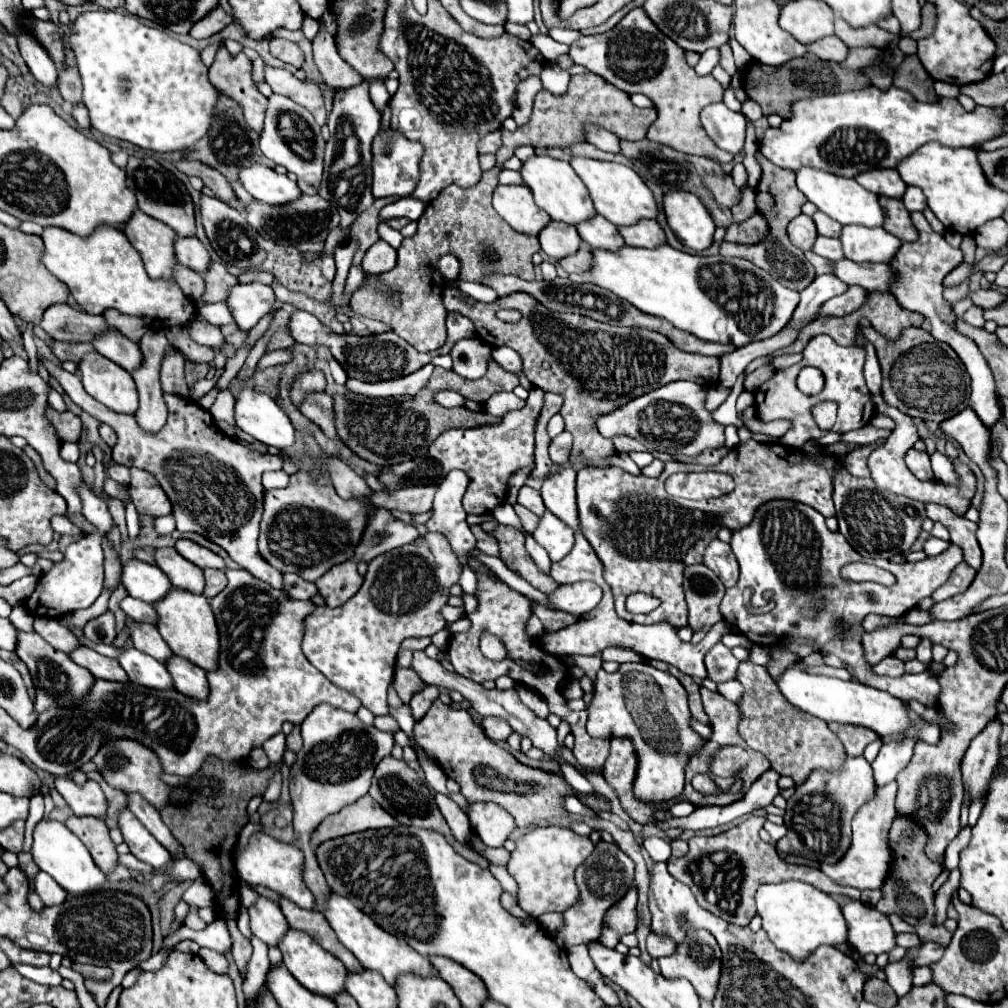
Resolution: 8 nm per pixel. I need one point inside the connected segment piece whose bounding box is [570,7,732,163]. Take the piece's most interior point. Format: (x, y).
(635, 56)

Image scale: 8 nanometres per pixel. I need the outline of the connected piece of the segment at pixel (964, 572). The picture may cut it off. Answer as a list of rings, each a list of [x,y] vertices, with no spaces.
[[[958,563],[948,579],[948,583],[944,583],[939,589],[932,594],[934,601],[944,601],[958,593],[964,593],[970,586],[976,576],[975,571],[968,563]]]

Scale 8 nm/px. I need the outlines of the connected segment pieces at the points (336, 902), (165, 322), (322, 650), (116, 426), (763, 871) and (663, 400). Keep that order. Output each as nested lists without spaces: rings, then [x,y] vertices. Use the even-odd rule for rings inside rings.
[[[334,891],[326,903],[326,919],[332,925],[332,929],[336,931],[340,943],[356,955],[356,959],[362,963],[362,967],[382,973],[382,977],[390,985],[394,985],[398,975],[402,975],[402,973],[412,973],[412,975],[422,975],[422,977],[436,975],[436,969],[432,967],[428,957],[420,957],[416,951],[412,951],[412,947],[408,947],[394,935],[380,929],[376,923],[372,923],[372,919],[368,919],[368,915],[364,915],[346,897],[340,897]]]
[[[46,227],[42,241],[46,247],[42,263],[70,287],[72,297],[86,313],[104,313],[108,307],[114,307],[120,313],[144,319],[148,327],[156,329],[188,327],[196,317],[196,303],[190,303],[174,281],[148,279],[140,253],[134,251],[120,229],[98,227],[90,237],[78,237],[64,229]]]
[[[428,531],[420,535],[414,543],[408,543],[396,551],[388,551],[368,563],[368,573],[360,591],[350,597],[344,605],[330,609],[318,607],[306,619],[306,633],[302,641],[302,651],[310,659],[310,663],[336,687],[356,695],[364,707],[368,707],[376,717],[390,715],[386,691],[394,679],[394,659],[400,643],[406,637],[432,637],[440,629],[446,627],[442,617],[442,607],[448,605],[450,587],[460,579],[460,561],[456,559],[448,539],[442,533]]]
[[[40,357],[40,363],[78,407],[96,417],[100,423],[108,423],[116,431],[118,443],[112,449],[112,459],[116,463],[150,471],[160,481],[162,489],[172,501],[172,513],[176,517],[178,531],[196,531],[208,537],[224,547],[242,569],[270,583],[274,589],[284,589],[282,573],[260,557],[256,543],[264,495],[260,477],[264,471],[278,471],[282,467],[282,461],[276,455],[262,455],[240,445],[238,441],[232,441],[216,427],[208,411],[200,409],[192,399],[180,399],[178,395],[166,395],[166,405],[170,411],[168,423],[156,435],[148,435],[146,431],[140,431],[134,415],[110,411],[100,401],[90,397],[78,375],[68,373],[46,357]]]
[[[750,815],[744,823],[732,827],[720,835],[692,837],[688,841],[690,851],[684,857],[670,857],[668,859],[670,875],[674,879],[678,879],[680,883],[686,883],[692,889],[700,907],[708,909],[710,913],[714,913],[722,919],[736,923],[736,925],[748,925],[750,919],[754,917],[754,911],[756,911],[754,895],[762,883],[782,883],[782,881],[798,879],[798,881],[814,885],[816,889],[820,889],[828,895],[842,893],[842,895],[848,895],[852,899],[860,899],[858,889],[840,887],[840,885],[832,883],[820,869],[786,863],[776,853],[772,843],[764,843],[760,839],[758,833],[760,833],[764,821],[766,821],[764,817]]]
[[[692,381],[668,383],[640,399],[632,399],[624,407],[598,419],[598,431],[612,439],[616,435],[628,435],[640,441],[650,453],[662,451],[668,455],[698,457],[706,449],[724,447],[724,425],[714,421],[712,413],[704,405],[706,389]]]

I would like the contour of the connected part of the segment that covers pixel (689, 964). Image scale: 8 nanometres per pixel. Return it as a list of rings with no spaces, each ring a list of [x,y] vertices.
[[[690,929],[684,943],[678,945],[676,955],[658,959],[658,965],[660,965],[660,971],[662,971],[662,975],[666,979],[688,979],[702,999],[706,999],[708,1003],[714,1001],[718,981],[720,981],[722,953],[720,953],[720,947],[718,947],[718,943],[716,943],[716,939],[714,939],[714,935],[710,931],[704,931],[704,929],[694,931],[694,929]]]

